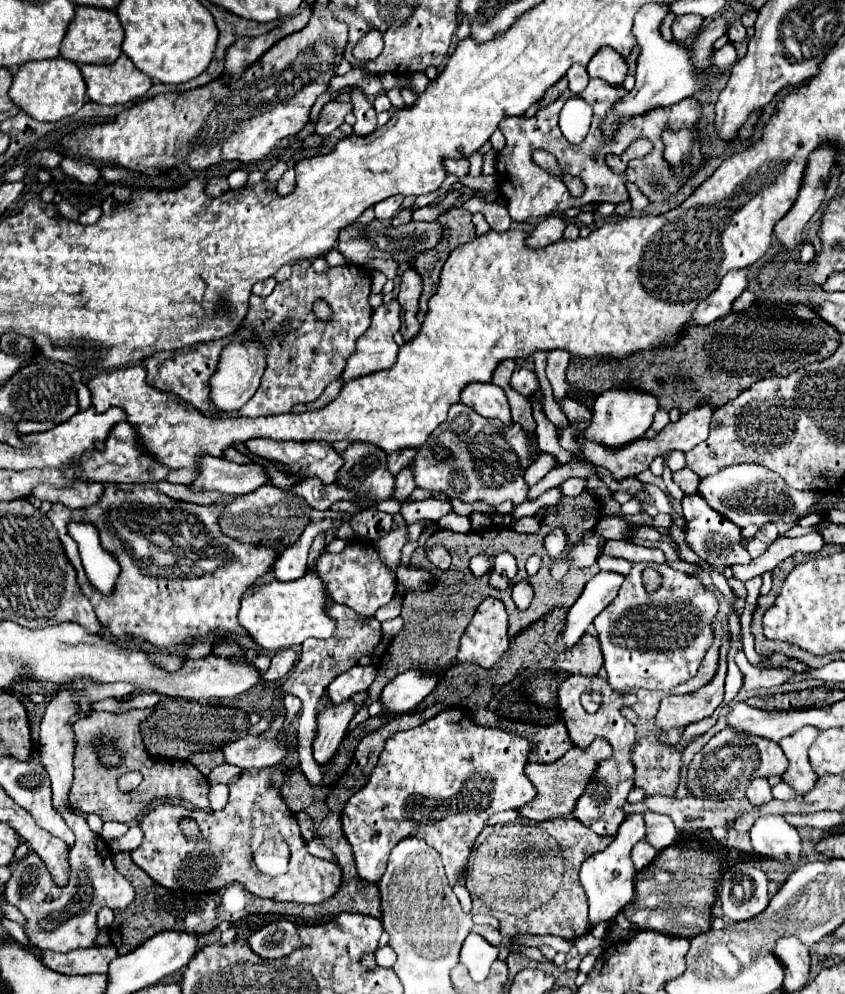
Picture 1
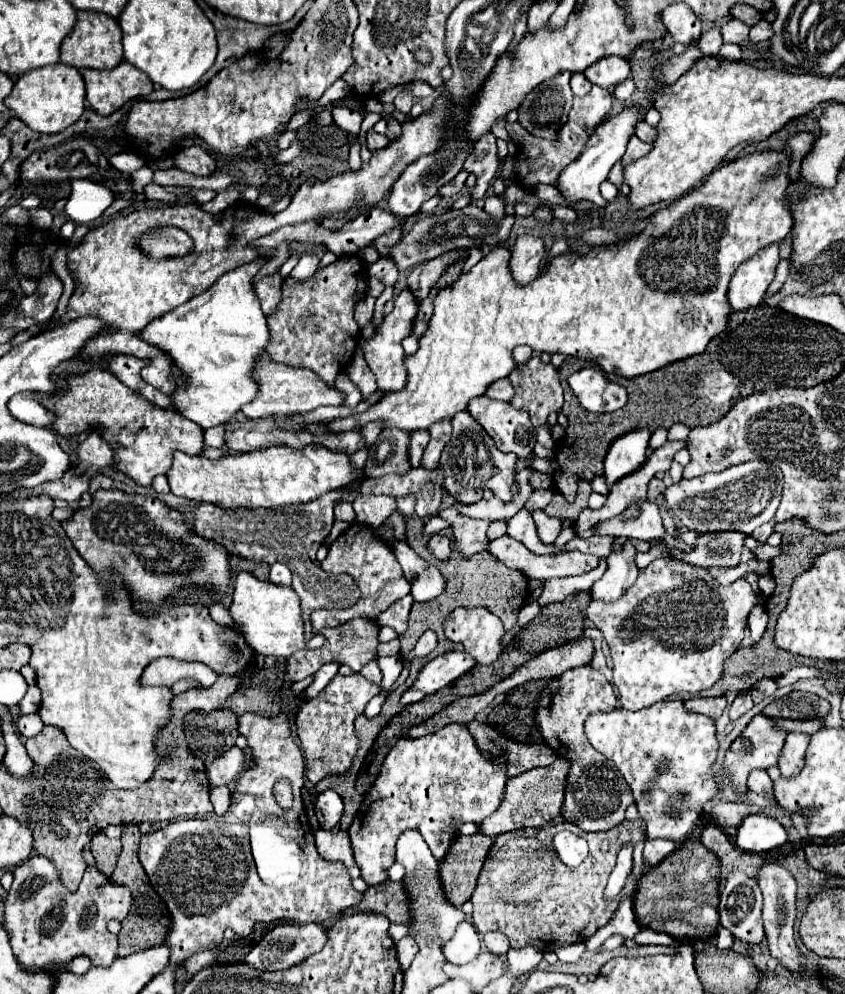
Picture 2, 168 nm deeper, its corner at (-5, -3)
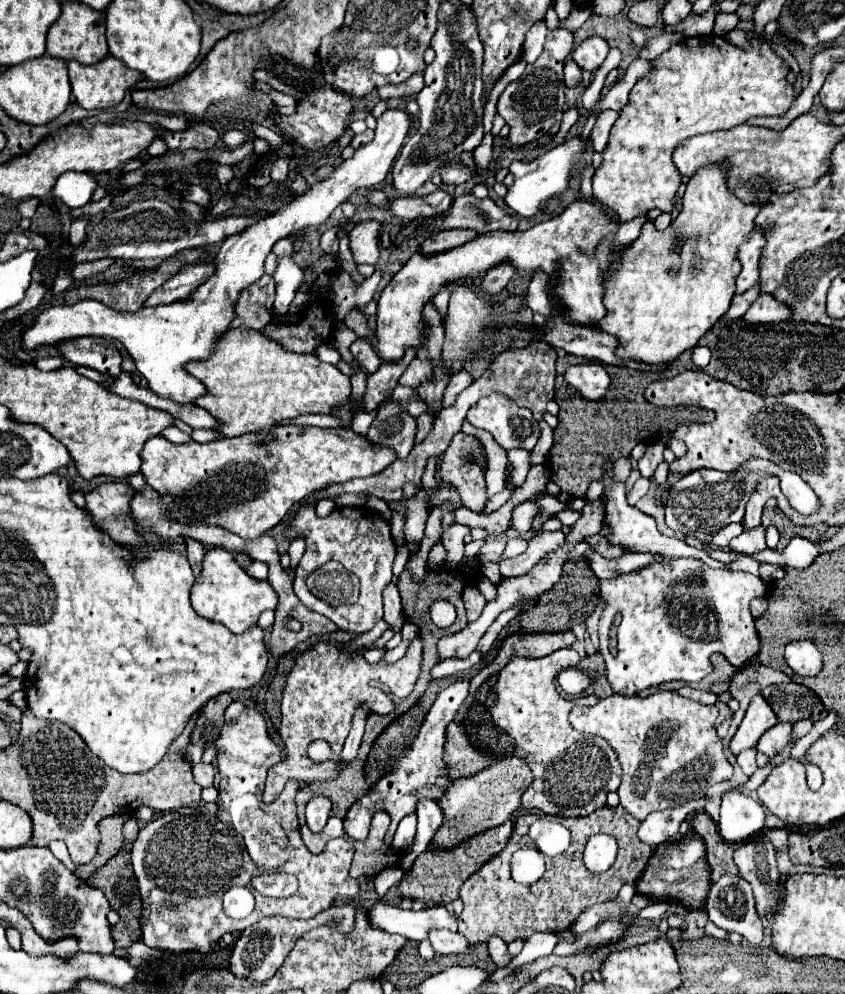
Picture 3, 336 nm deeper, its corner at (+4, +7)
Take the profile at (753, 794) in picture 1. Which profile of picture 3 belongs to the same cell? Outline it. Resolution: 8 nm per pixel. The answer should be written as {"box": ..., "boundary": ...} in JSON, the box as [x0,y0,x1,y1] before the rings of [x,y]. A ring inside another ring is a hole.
{"box":[736,749,758,777],"boundary":[[[746,749],[746,751],[742,751],[736,759],[738,759],[738,765],[742,767],[742,771],[744,771],[748,777],[758,769],[758,765],[756,765],[756,749]]]}

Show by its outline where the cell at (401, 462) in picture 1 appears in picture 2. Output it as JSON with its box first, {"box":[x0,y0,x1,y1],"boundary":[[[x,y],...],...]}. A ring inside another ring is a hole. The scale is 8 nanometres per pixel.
{"box":[409,431,429,467],"boundary":[[[413,431],[413,437],[411,437],[411,449],[409,449],[409,453],[411,453],[411,467],[417,467],[417,465],[421,465],[421,457],[423,457],[423,451],[425,451],[425,447],[427,447],[427,443],[429,443],[429,431]]]}

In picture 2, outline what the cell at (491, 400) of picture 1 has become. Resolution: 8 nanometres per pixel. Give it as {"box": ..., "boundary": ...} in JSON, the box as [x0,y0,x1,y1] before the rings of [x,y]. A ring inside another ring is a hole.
{"box":[467,395,537,459],"boundary":[[[485,395],[473,399],[467,411],[475,421],[479,421],[485,433],[493,437],[503,453],[515,453],[519,459],[529,459],[533,455],[537,429],[525,411]]]}

